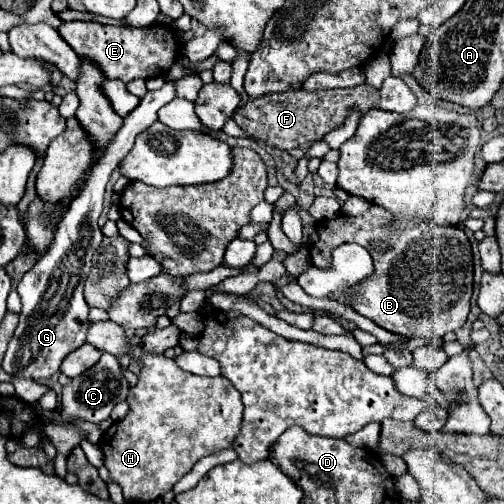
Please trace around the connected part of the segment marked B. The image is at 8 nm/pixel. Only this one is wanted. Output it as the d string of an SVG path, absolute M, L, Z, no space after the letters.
M372 204L362 216L352 218L340 214L334 220L318 222L316 230L318 242L310 244L312 266L326 270L332 262L332 250L344 242L364 246L374 260L372 276L362 280L362 284L356 284L352 292L336 294L336 302L350 306L380 328L410 340L436 340L446 332L464 326L474 290L474 266L470 240L462 228L436 226L432 222L396 228L394 214Z

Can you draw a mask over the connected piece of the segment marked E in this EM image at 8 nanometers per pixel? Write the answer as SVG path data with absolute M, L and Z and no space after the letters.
M74 20L58 26L58 34L72 46L72 50L82 60L96 64L104 76L118 78L122 82L130 82L134 78L152 78L154 70L156 76L168 72L180 48L172 28L164 24L154 24L148 28L130 28Z

